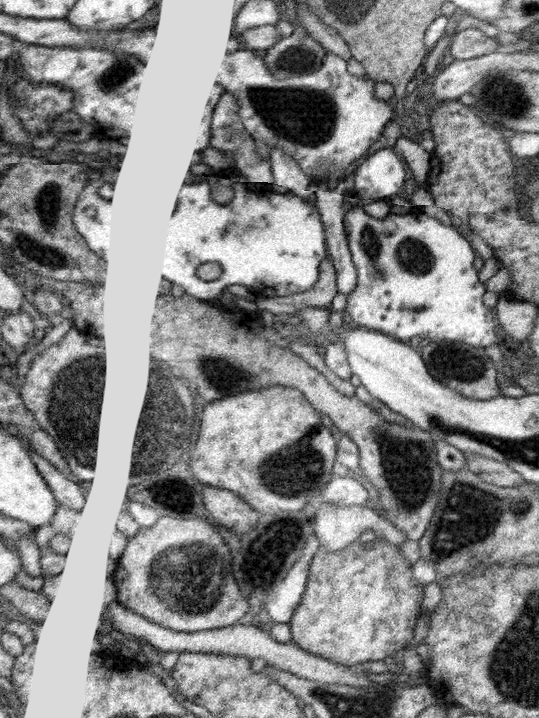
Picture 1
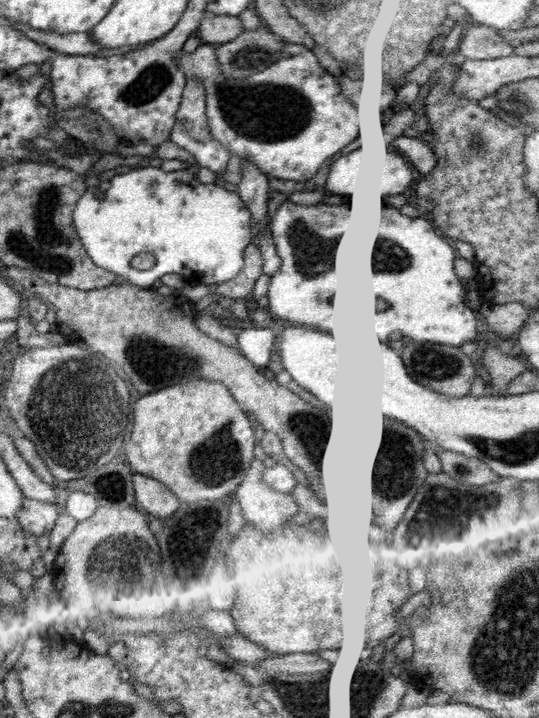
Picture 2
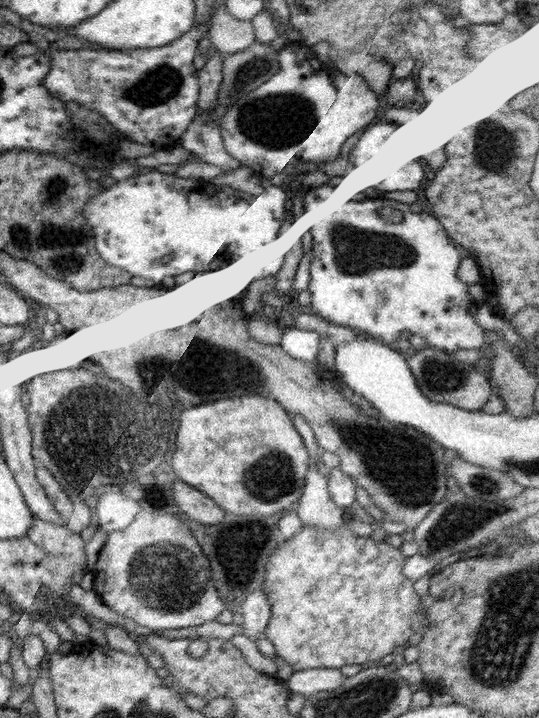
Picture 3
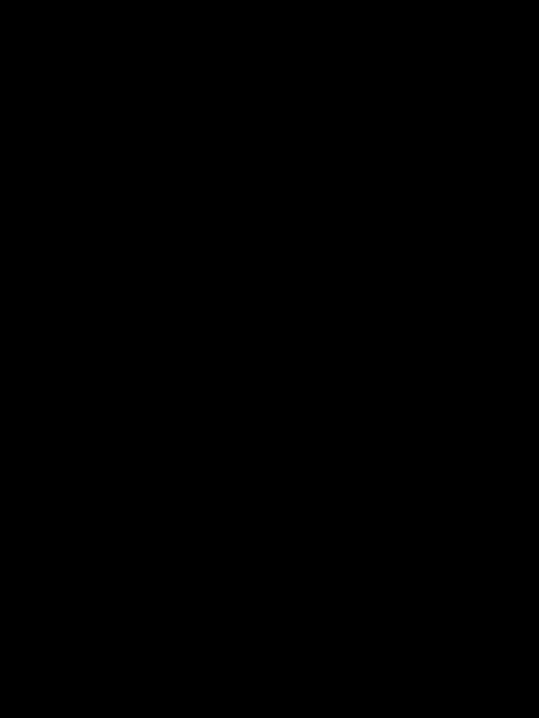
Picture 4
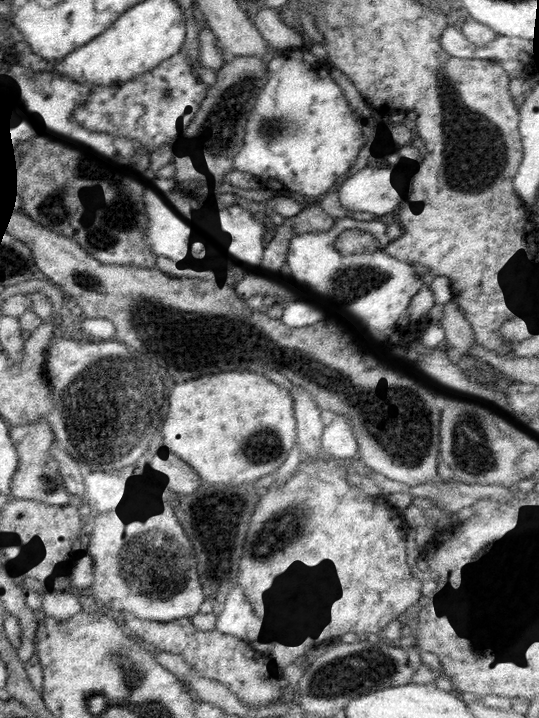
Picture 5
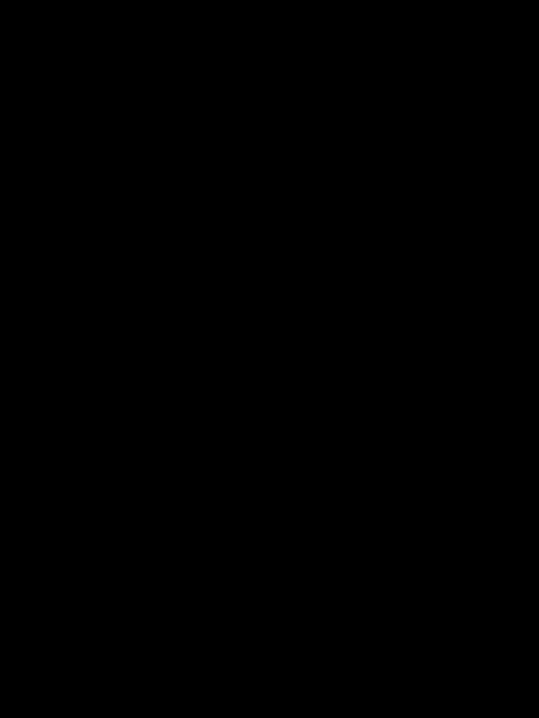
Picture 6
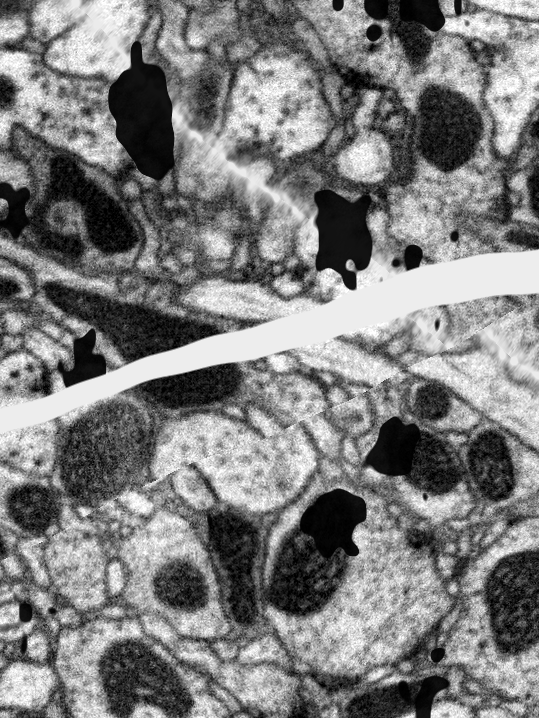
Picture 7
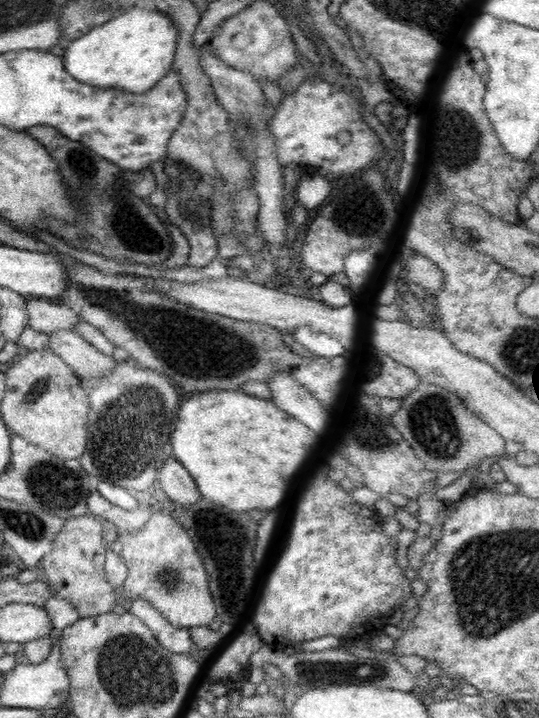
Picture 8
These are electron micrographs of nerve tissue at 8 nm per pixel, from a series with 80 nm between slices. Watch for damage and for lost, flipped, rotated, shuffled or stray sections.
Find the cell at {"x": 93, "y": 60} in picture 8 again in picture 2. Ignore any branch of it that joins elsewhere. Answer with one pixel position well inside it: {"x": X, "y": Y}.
{"x": 150, "y": 8}

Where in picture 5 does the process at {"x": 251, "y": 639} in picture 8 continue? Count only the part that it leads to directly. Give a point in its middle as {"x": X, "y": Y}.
{"x": 249, "y": 675}

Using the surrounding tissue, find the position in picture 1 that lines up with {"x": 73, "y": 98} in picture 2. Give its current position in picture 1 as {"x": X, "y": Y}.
{"x": 38, "y": 87}

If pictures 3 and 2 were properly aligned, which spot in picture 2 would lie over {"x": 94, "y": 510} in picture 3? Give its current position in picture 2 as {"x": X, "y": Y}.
{"x": 58, "y": 505}

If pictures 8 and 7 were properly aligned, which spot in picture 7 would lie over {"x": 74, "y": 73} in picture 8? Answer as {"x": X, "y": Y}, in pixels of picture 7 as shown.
{"x": 54, "y": 70}

